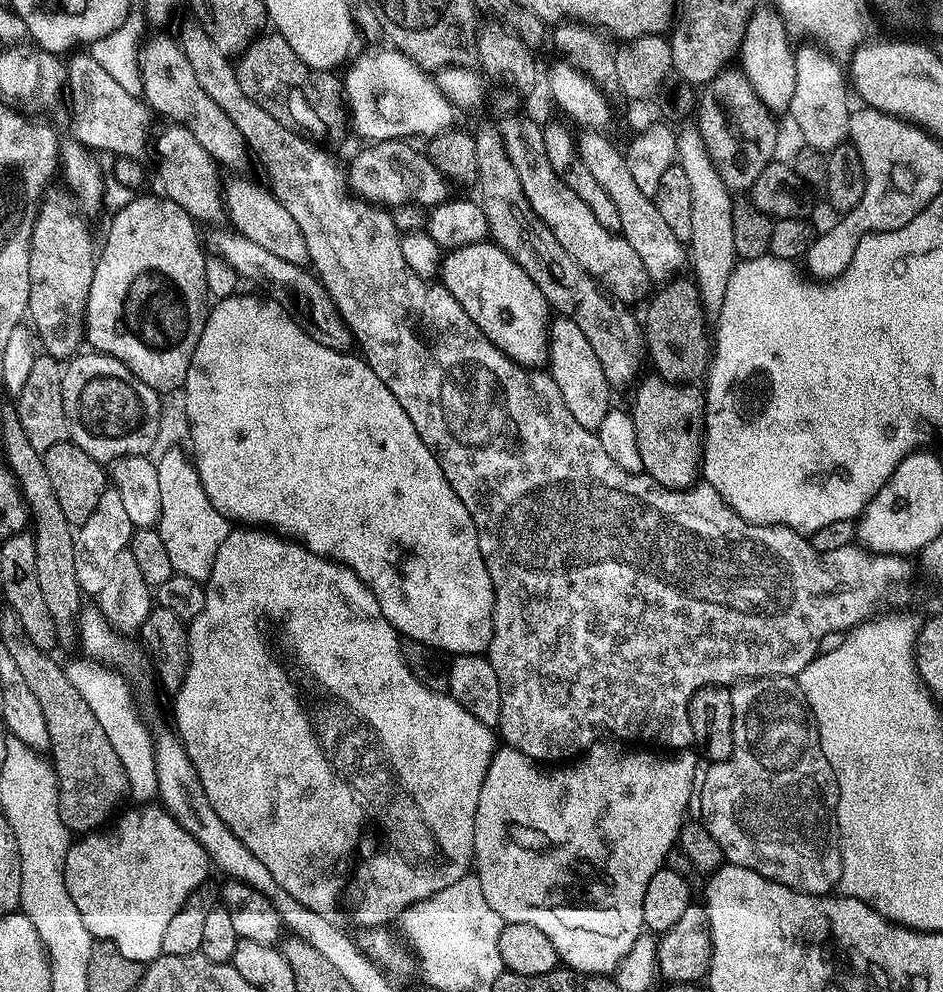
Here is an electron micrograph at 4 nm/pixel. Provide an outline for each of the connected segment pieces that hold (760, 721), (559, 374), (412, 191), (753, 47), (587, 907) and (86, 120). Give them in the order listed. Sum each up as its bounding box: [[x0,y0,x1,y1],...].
[[698,678,842,896],[546,315,613,429],[350,139,450,210],[738,6,795,114],[474,742,698,976],[68,50,150,157]]

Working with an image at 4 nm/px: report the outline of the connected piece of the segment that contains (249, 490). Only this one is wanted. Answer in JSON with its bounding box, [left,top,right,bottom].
[182,294,494,656]

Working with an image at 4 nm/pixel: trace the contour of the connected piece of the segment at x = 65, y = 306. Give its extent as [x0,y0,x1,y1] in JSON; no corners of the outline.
[27,186,98,358]

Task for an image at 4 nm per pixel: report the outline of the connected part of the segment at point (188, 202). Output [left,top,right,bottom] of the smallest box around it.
[152,123,222,222]

